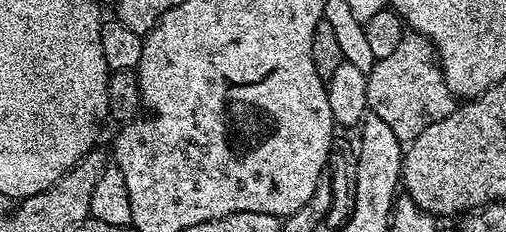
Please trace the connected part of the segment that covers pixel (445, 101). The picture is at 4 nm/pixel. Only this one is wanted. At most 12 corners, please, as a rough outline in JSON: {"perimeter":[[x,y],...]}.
{"perimeter":[[421,33],[368,72],[371,116],[402,143],[457,108]]}

